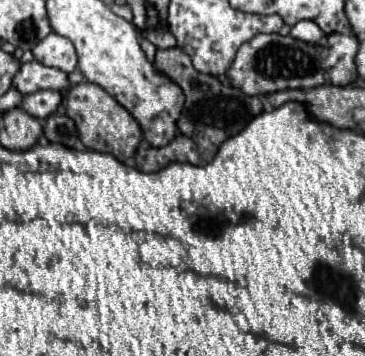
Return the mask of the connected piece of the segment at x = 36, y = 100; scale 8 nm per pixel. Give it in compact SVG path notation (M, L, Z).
M35 91L23 97L21 109L37 119L47 119L51 113L57 111L59 103L61 103L59 91Z

